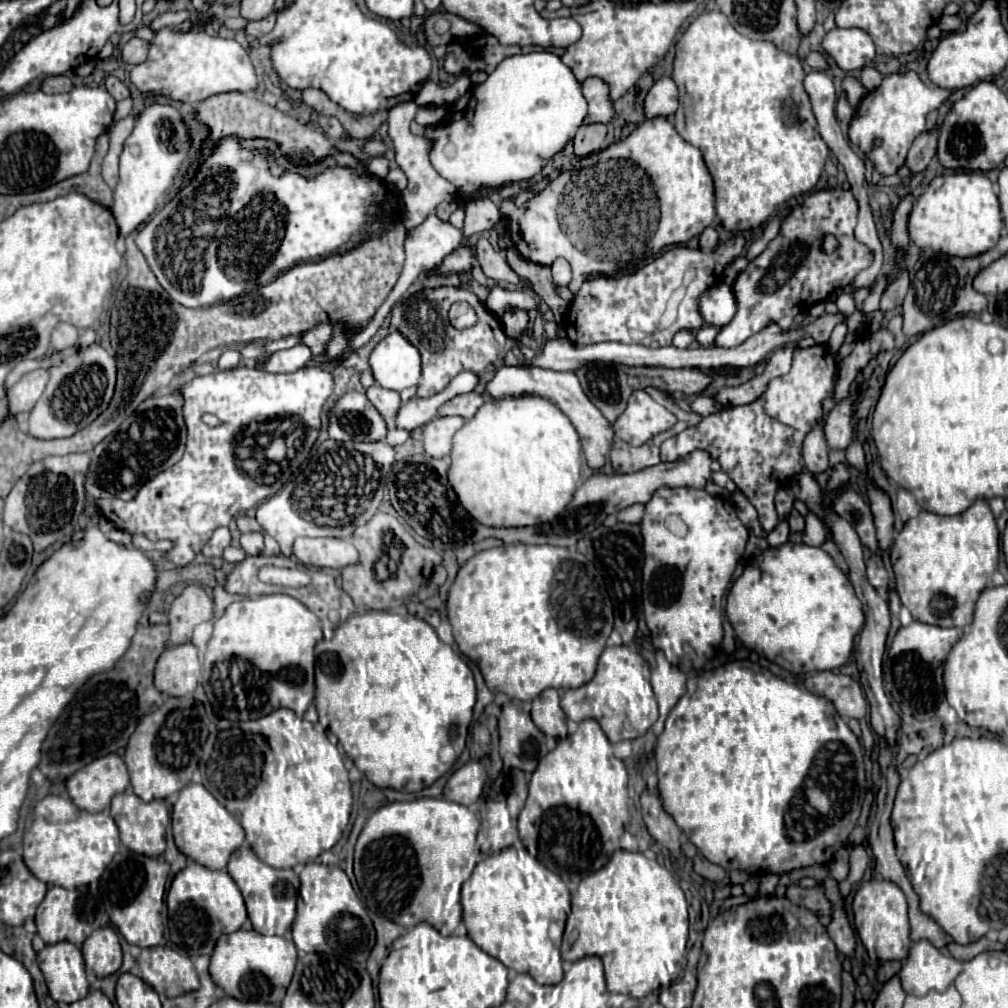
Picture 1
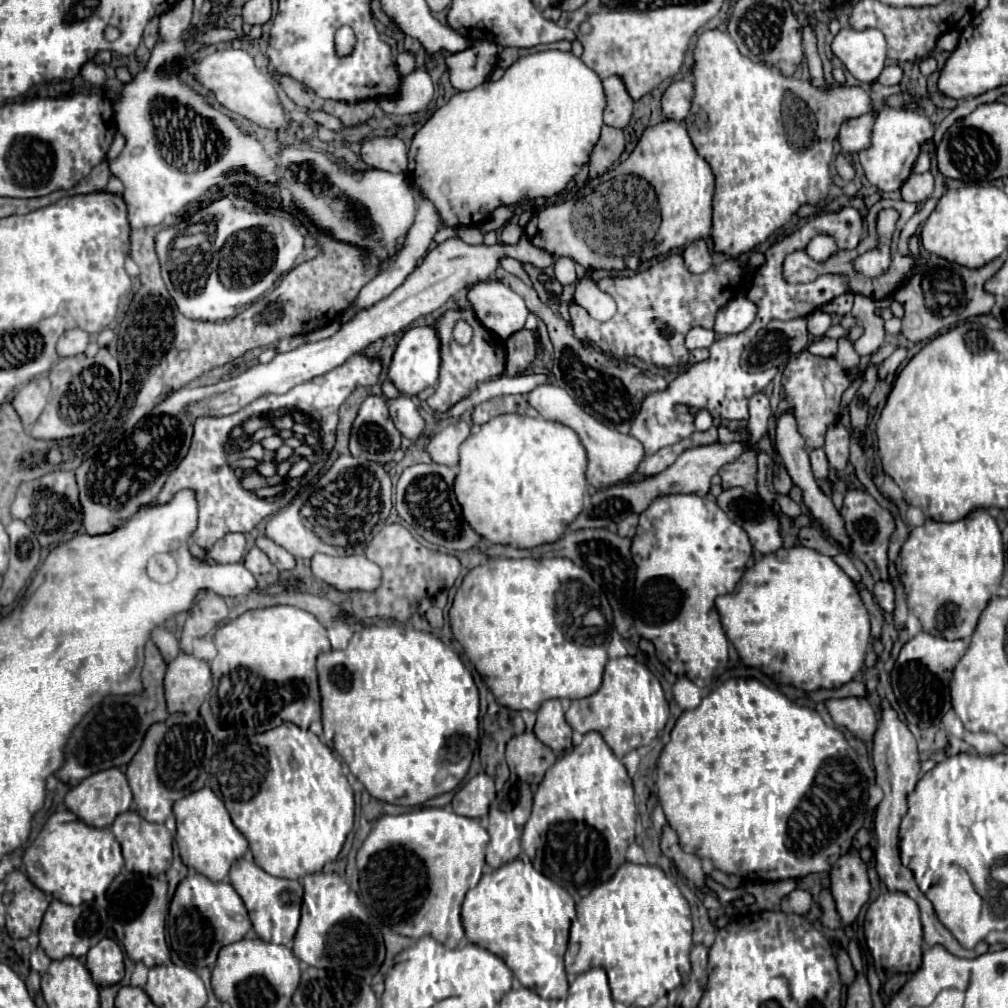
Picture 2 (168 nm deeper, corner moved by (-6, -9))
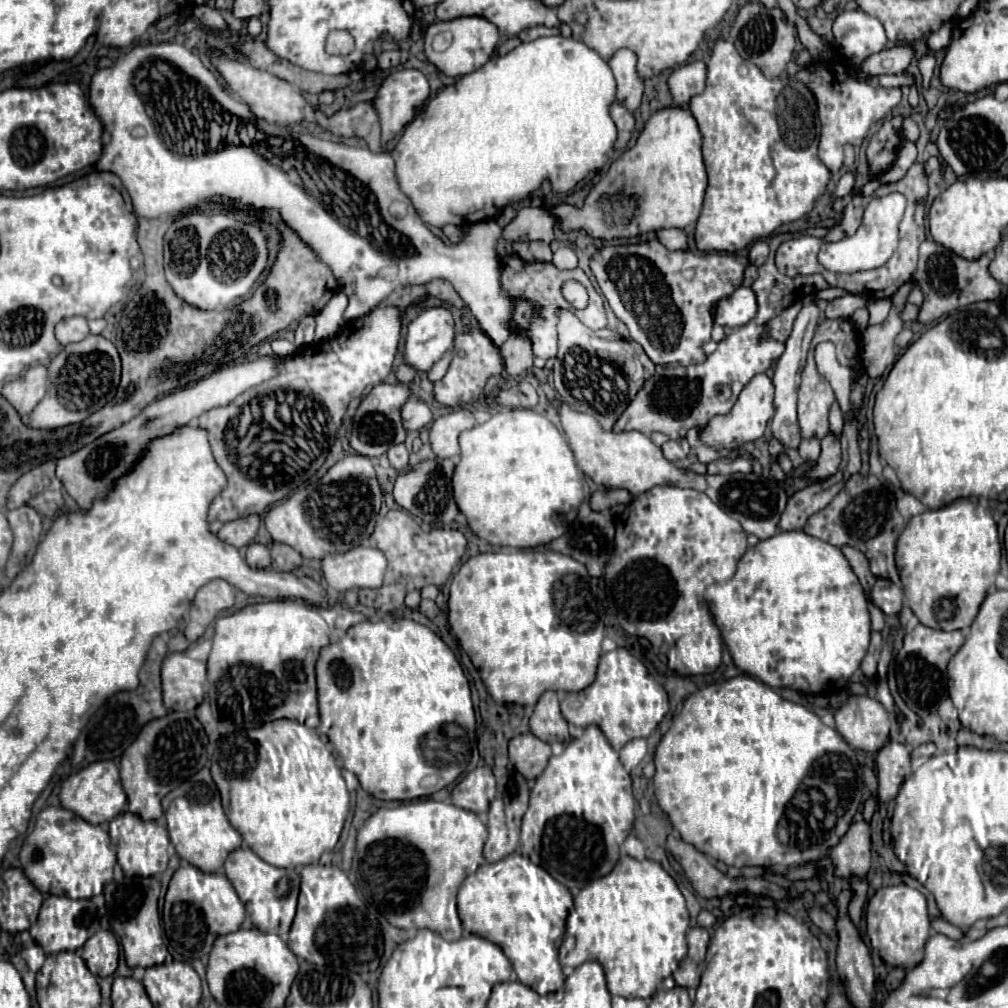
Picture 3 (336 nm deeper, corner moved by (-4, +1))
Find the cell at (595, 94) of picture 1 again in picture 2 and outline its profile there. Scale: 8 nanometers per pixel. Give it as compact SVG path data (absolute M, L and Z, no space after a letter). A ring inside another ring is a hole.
M620 76L606 78L604 90L606 90L606 98L608 98L608 106L604 110L604 122L614 128L626 128L632 118L634 100L630 98L622 78Z

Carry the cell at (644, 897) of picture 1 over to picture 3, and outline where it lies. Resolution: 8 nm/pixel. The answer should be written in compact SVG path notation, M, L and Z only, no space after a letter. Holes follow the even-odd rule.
M620 856L620 862L610 874L590 882L574 898L574 907L566 920L564 939L558 949L558 959L562 968L566 964L572 964L567 967L576 968L588 960L598 960L604 968L610 994L624 998L650 998L662 980L672 974L672 966L686 958L688 924L690 914L686 910L686 900L674 878L654 860Z

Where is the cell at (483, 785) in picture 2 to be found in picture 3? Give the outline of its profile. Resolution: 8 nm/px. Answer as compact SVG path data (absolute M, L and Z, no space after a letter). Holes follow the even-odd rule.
M478 766L468 772L452 790L452 804L470 812L488 812L488 804L494 796L492 770L488 766Z

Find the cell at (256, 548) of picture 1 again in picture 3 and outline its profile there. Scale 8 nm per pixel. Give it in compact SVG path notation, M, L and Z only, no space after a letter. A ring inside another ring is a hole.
M258 542L248 544L246 562L248 562L252 568L270 568L270 550L268 550L268 546L258 544Z

